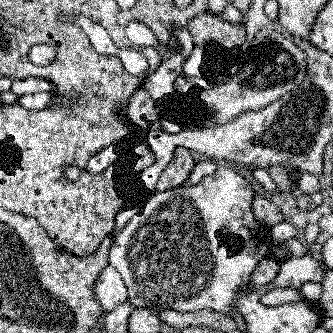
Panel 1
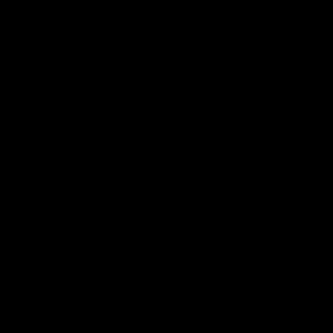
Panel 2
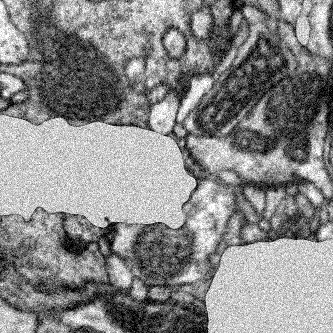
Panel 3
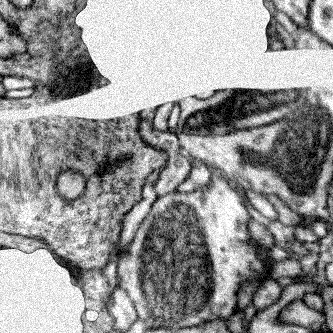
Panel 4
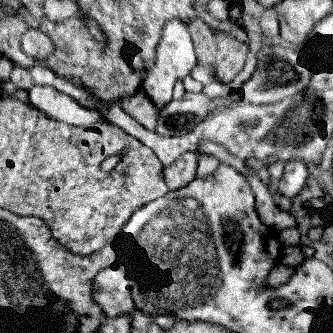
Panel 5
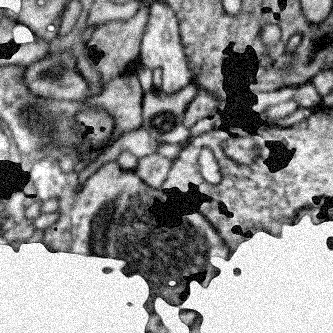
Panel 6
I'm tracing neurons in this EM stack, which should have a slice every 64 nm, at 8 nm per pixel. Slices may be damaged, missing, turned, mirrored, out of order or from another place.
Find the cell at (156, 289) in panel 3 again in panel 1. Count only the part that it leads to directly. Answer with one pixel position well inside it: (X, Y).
(144, 323)

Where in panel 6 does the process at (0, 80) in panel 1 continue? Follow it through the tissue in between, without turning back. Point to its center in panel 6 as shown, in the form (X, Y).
(325, 82)

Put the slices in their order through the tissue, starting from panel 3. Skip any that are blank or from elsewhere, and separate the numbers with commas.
3, 4, 1, 5, 6

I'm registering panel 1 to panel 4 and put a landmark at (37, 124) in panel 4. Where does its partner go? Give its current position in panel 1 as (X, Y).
(45, 132)

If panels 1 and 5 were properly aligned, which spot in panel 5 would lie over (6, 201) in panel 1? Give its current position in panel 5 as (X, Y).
(13, 204)

